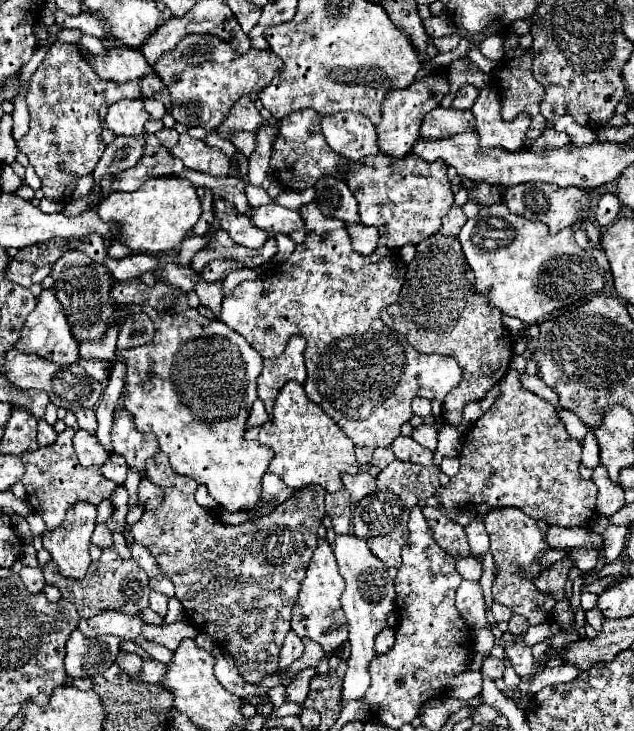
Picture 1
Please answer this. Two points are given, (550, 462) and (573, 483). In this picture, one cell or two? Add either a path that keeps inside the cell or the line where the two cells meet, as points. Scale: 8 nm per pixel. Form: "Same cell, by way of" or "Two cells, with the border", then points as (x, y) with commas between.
Same cell, by way of (560, 471)

